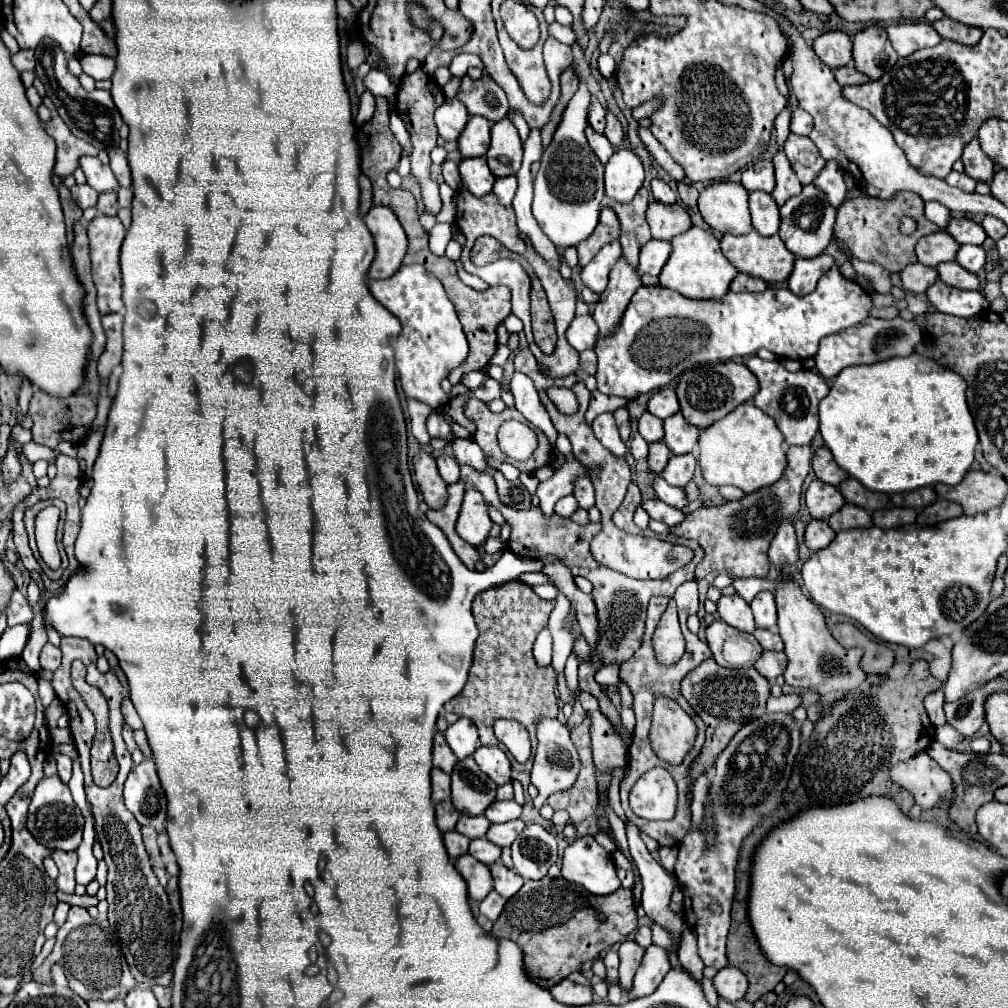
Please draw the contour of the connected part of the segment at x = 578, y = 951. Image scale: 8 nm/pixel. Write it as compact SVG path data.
M563 877L525 881L493 923L491 935L495 939L515 941L523 951L527 977L541 989L551 989L569 973L579 971L585 961L593 961L615 943L623 943L637 929L637 913L635 907L627 907L627 893L623 889L615 891L613 901L621 907L609 907L609 895L591 895L581 885Z

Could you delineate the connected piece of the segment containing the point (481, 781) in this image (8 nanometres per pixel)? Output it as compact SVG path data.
M467 757L451 773L451 801L463 815L481 815L497 795L497 785Z

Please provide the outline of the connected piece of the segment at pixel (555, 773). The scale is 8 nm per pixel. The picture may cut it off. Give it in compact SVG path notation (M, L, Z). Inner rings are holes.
M539 719L537 739L539 739L539 747L537 747L533 769L531 769L531 783L539 789L539 795L533 799L535 809L541 809L541 805L545 805L545 801L551 793L571 789L571 785L577 779L581 761L579 761L575 745L569 737L569 729L565 725L561 725L557 719Z

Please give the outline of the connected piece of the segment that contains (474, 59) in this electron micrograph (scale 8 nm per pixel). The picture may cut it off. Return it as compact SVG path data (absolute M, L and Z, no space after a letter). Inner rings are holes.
M455 55L453 61L449 63L451 75L457 75L457 77L465 75L469 67L479 67L479 69L487 75L487 71L485 71L485 67L483 67L483 61L481 61L481 57L477 57L477 55Z

